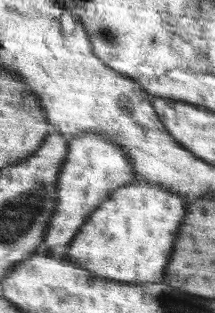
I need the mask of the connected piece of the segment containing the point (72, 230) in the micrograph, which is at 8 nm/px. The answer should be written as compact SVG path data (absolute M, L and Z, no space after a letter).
M79 134L69 140L68 156L64 168L58 176L59 191L54 216L50 220L46 236L38 246L38 252L46 253L54 246L66 246L76 238L80 226L84 226L89 216L108 200L114 191L133 182L132 159L109 137L99 134Z

